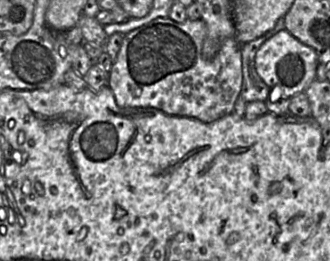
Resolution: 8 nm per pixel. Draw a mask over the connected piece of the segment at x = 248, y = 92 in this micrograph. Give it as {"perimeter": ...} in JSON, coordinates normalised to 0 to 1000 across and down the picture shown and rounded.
{"perimeter":[[[785,142],[752,165],[733,169],[733,337],[727,372],[745,395],[764,387],[806,387],[821,337],[779,284],[773,264],[773,215],[791,172],[818,142]]]}

